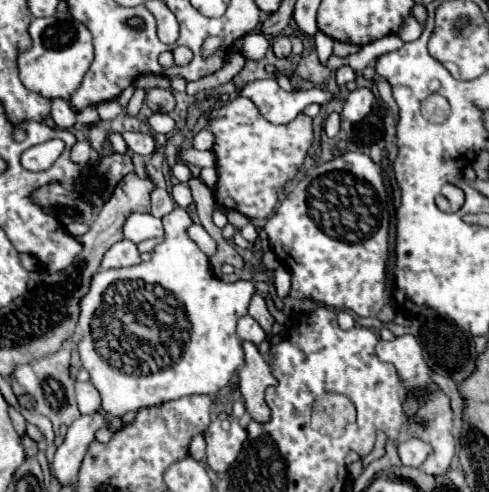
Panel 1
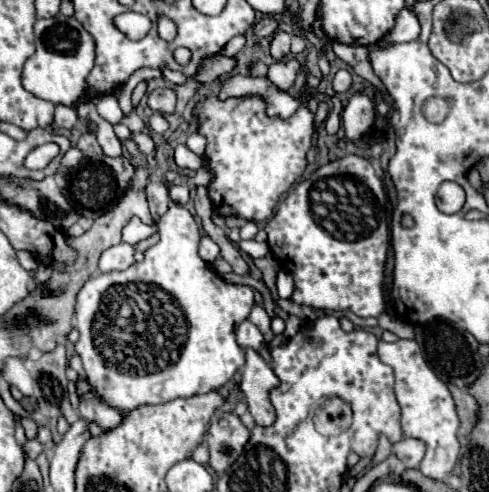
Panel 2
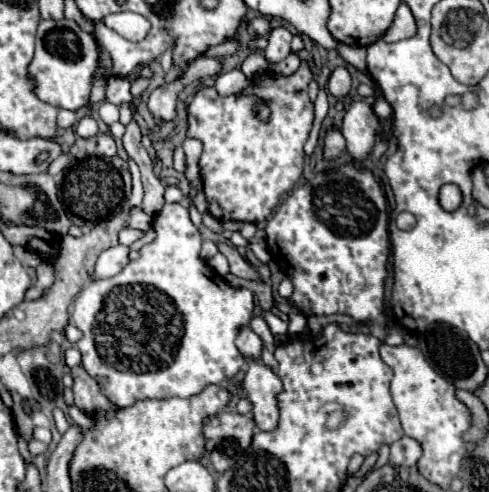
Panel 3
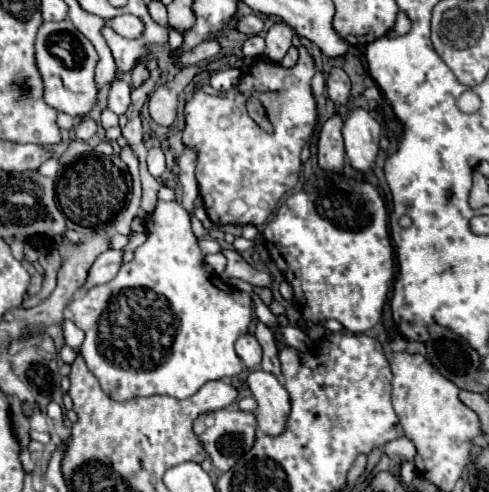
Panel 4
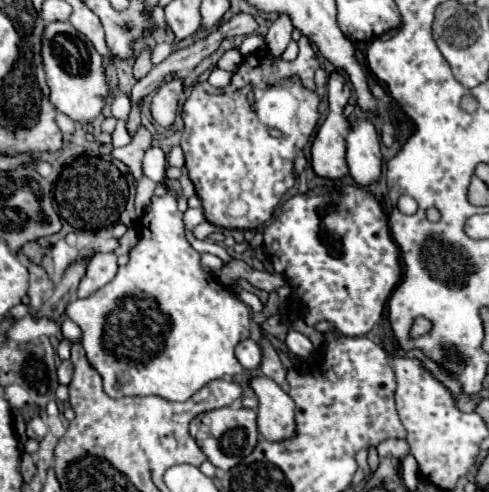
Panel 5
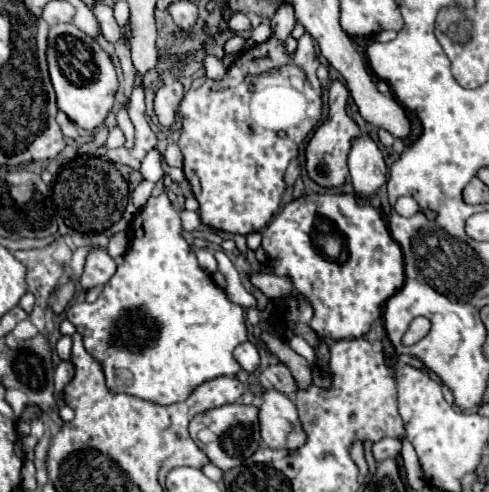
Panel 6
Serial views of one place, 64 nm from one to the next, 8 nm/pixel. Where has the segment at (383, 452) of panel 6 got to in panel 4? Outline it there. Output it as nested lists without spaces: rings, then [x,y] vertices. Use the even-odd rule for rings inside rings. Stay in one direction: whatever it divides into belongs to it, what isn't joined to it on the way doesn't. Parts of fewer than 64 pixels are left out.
[[[408,438],[390,440],[388,444],[382,446],[382,452],[384,452],[388,458],[396,460],[398,464],[408,462],[408,460],[414,460],[414,456],[416,456],[416,448],[414,448],[414,444],[412,444]]]

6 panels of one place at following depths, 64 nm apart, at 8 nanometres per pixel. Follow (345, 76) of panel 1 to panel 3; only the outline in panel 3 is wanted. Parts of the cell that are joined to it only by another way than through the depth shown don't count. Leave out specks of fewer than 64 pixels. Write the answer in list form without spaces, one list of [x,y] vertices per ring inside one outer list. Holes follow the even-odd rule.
[[[330,74],[326,88],[334,98],[344,98],[352,88],[350,74]]]

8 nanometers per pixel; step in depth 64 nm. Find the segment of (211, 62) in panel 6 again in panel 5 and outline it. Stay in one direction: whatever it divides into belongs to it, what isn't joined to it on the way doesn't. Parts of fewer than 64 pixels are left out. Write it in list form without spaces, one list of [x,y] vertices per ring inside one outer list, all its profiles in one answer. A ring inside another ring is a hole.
[[[214,66],[212,72],[210,72],[210,82],[212,82],[212,86],[216,86],[216,88],[228,86],[228,84],[230,84],[230,78],[232,78],[232,72],[226,72],[226,70],[218,68],[218,66]]]

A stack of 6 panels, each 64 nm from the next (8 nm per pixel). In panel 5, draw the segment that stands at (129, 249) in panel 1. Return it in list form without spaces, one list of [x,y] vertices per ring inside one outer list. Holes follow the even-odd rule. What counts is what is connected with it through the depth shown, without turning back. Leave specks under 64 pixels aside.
[[[108,252],[108,254],[94,254],[88,262],[86,274],[80,280],[78,286],[78,298],[90,296],[92,292],[96,292],[98,288],[102,288],[104,284],[108,284],[118,270],[118,262],[116,262],[116,254]]]

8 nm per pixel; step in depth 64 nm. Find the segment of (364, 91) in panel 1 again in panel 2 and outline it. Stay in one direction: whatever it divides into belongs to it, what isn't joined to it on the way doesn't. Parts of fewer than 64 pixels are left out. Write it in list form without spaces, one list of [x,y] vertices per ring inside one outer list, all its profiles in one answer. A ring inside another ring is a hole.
[[[354,94],[342,110],[342,124],[348,140],[364,142],[374,124],[374,102],[366,94]]]

